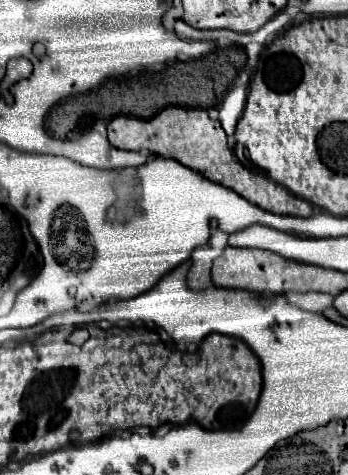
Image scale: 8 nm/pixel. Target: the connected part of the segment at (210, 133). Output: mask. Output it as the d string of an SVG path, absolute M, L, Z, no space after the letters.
M169 106L169 108L161 110L157 116L153 116L151 120L141 120L141 118L131 118L131 116L115 116L107 124L107 136L115 148L149 150L151 154L157 154L163 158L173 158L191 170L201 172L205 178L235 190L239 196L257 204L263 210L269 210L275 214L291 214L291 216L311 216L311 212L313 212L313 206L307 200L293 196L281 184L275 184L273 180L243 168L239 164L239 160L235 160L235 154L229 148L229 142L227 142L221 122L211 120L207 116L207 110Z

